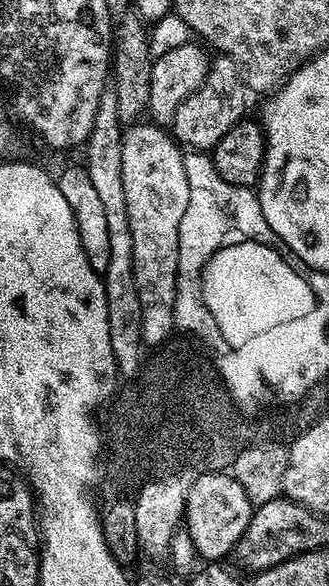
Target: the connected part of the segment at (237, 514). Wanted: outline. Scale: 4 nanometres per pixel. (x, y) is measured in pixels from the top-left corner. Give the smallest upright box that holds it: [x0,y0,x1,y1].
[185,473,252,562]

